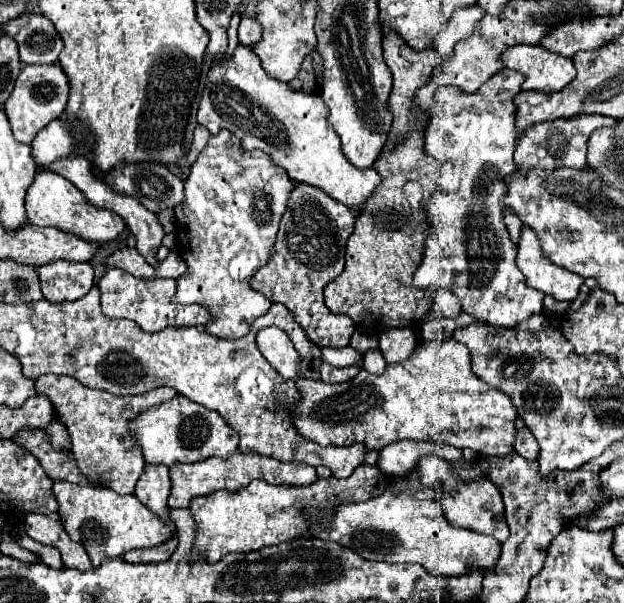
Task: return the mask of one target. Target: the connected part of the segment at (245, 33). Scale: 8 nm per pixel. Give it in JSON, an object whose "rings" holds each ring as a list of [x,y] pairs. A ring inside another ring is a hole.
{"rings":[[[244,17],[240,21],[240,29],[238,29],[238,39],[242,45],[246,47],[254,47],[256,41],[260,41],[260,25],[256,19],[248,19]]]}

